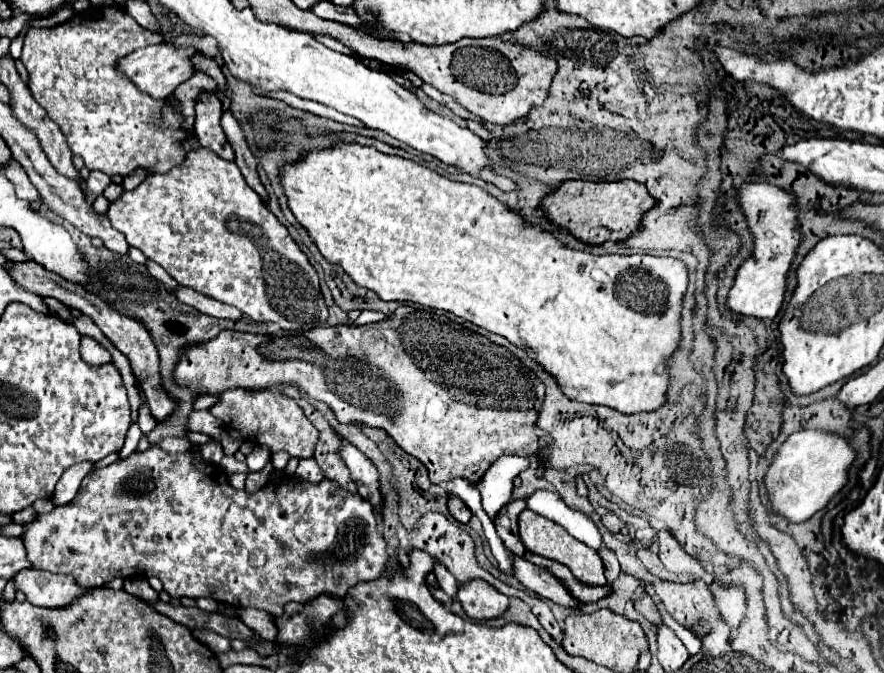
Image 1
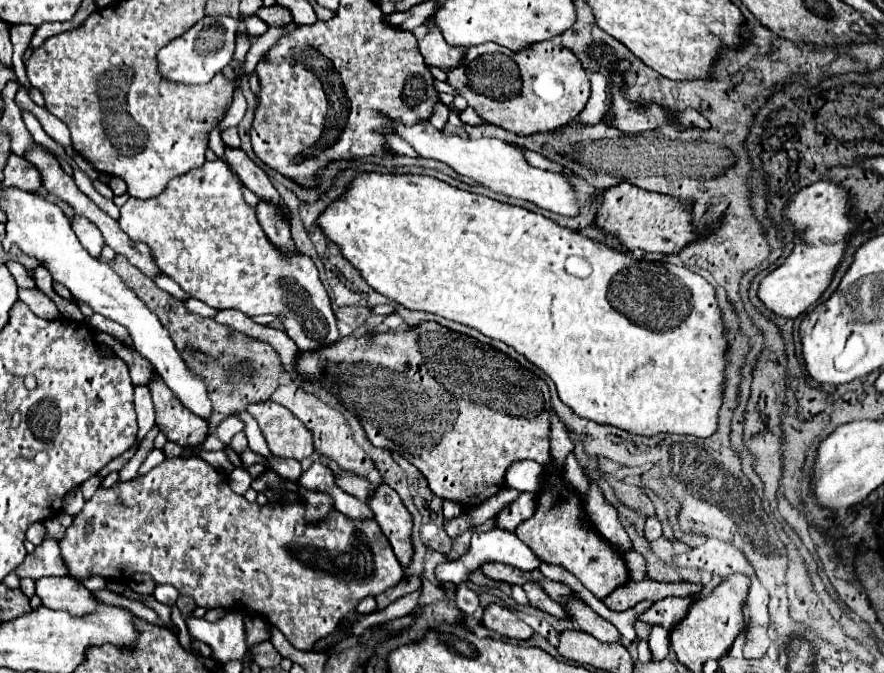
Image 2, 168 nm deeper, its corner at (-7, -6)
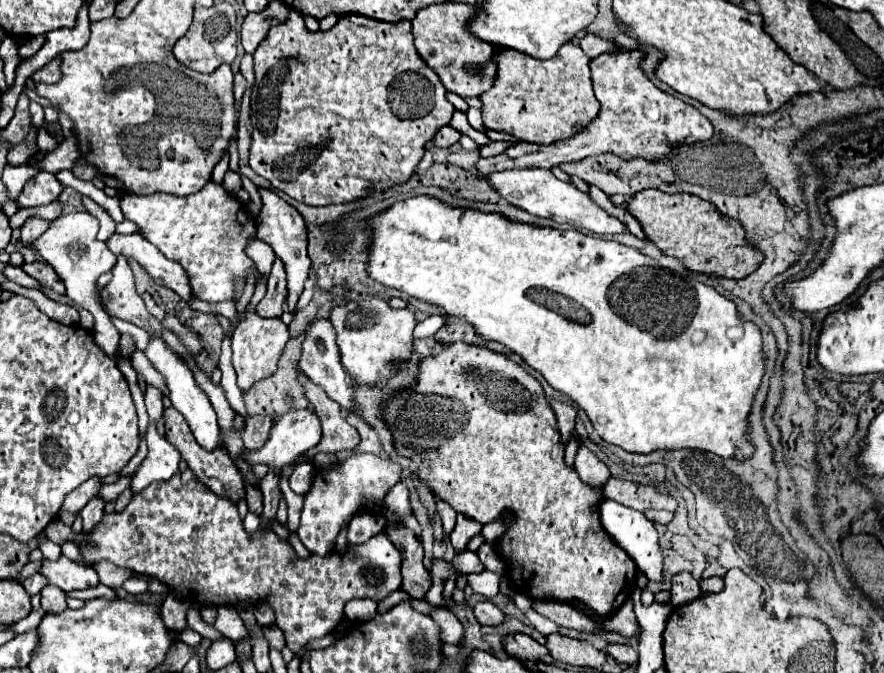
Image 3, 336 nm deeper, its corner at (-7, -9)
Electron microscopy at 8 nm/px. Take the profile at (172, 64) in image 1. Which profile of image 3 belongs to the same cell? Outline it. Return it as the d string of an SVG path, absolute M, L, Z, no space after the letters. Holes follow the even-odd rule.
M218 4L212 8L196 8L194 12L194 22L190 30L174 44L174 58L182 64L188 66L194 72L200 74L212 74L220 64L228 62L232 64L236 58L236 12L230 4Z

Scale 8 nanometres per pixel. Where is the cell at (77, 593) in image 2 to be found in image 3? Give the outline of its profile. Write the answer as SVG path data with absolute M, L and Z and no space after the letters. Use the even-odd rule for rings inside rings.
M52 584L44 586L42 592L40 592L40 596L42 596L42 608L44 608L46 612L56 612L56 614L58 614L58 612L68 610L68 604L66 604L68 596L66 596L66 592L60 590L58 586L52 586Z

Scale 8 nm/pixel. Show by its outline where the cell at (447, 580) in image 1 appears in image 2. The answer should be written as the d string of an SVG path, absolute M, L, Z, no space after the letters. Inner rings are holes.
M462 583L462 585L458 585L458 589L456 589L456 603L458 603L458 607L460 607L464 613L472 615L472 613L480 607L480 597L478 597L478 593L474 593L466 583Z

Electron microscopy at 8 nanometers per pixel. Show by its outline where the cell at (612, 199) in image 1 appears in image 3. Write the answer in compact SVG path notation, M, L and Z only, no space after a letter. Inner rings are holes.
M642 190L630 196L626 210L640 222L646 238L656 244L658 250L666 256L684 260L684 266L698 274L744 278L762 262L762 254L746 242L744 228L698 196Z

